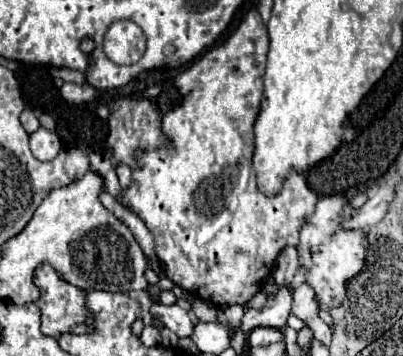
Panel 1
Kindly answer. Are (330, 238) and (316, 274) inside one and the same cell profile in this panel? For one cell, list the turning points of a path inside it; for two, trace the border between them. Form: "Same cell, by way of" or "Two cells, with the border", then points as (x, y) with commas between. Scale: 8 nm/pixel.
Same cell, by way of (326, 256)

